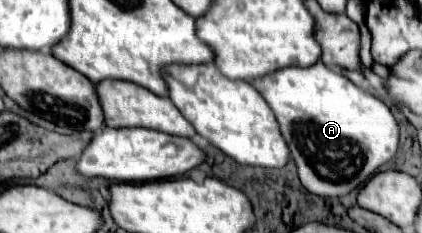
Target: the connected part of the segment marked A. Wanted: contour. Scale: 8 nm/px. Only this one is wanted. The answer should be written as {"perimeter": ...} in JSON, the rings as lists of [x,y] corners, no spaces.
{"perimeter":[[[323,62],[309,68],[285,68],[253,82],[277,116],[297,164],[301,184],[317,196],[341,198],[363,188],[375,170],[397,154],[399,124],[389,106],[355,86]]]}

